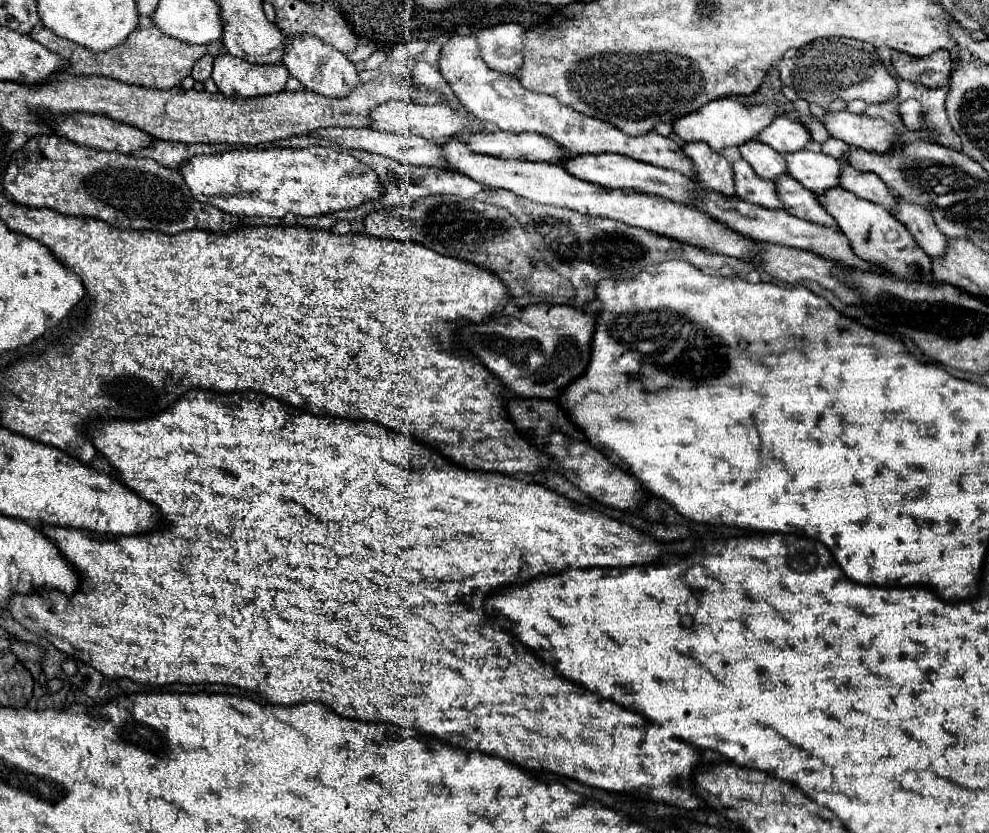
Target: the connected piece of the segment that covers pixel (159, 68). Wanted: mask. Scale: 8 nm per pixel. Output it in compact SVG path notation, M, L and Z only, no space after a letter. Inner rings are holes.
M37 27L29 35L35 41L39 41L41 45L45 45L49 51L59 53L69 61L69 67L65 69L65 73L85 75L85 77L103 75L103 77L113 77L113 79L127 81L127 83L133 83L139 87L157 87L157 89L171 89L175 85L179 85L185 77L189 77L191 67L199 57L203 57L203 55L217 57L219 53L223 53L221 41L211 41L205 45L191 45L191 43L183 43L181 39L163 35L157 27L135 29L119 47L113 47L103 53L89 51L73 41L57 37L51 31L47 31L45 27Z

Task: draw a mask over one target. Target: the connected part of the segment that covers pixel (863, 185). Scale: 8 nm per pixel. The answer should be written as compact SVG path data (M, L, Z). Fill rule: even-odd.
M849 163L841 165L839 187L847 189L847 191L853 191L857 197L867 199L871 203L885 205L889 211L891 211L891 203L895 203L895 195L889 191L889 187L877 175L857 171Z

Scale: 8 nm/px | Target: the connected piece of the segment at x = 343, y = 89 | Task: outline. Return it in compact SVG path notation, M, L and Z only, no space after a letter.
M293 35L293 37L285 37L285 45L283 45L283 65L289 69L289 73L303 83L305 89L315 91L319 95L325 97L341 97L347 95L347 91L351 91L353 87L359 85L359 75L357 69L353 67L353 63L345 57L345 53L337 51L335 47L323 43L319 37L313 35Z

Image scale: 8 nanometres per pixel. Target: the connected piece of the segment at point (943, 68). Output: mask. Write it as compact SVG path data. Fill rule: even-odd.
M943 49L927 55L927 57L913 57L901 51L891 53L891 63L899 77L921 83L925 87L945 87L949 85L949 75L951 75L951 55Z

